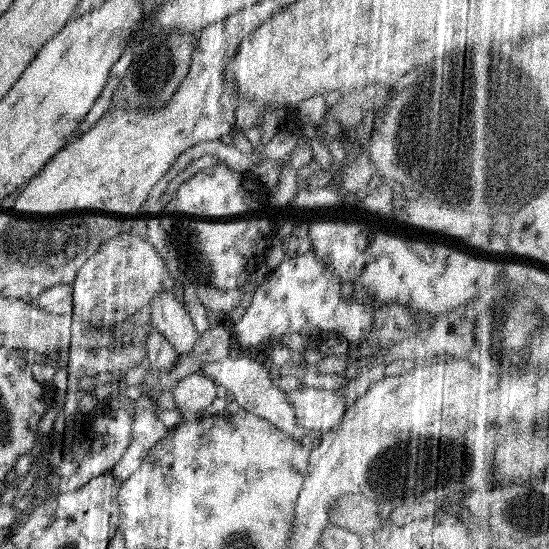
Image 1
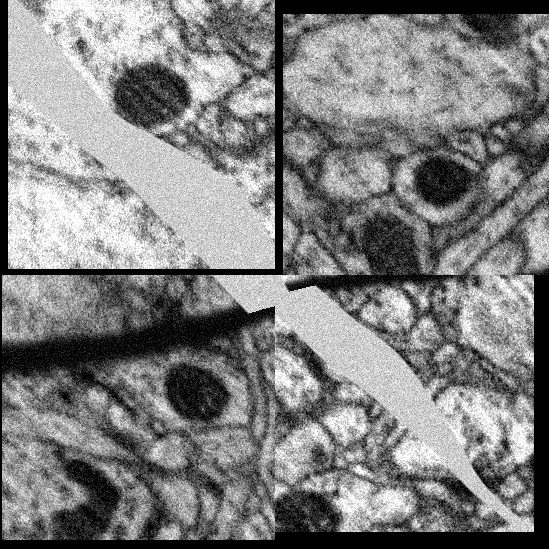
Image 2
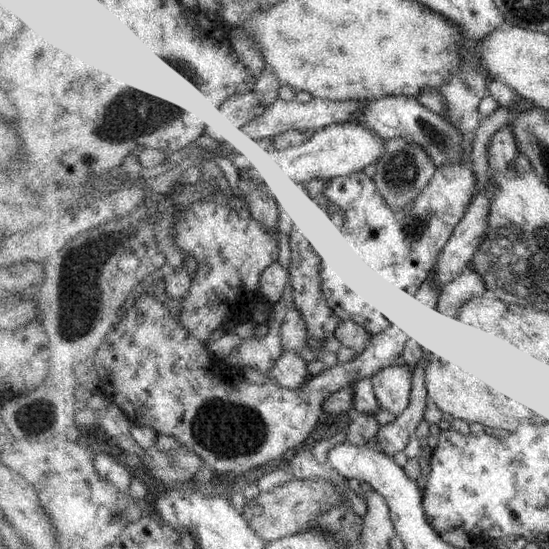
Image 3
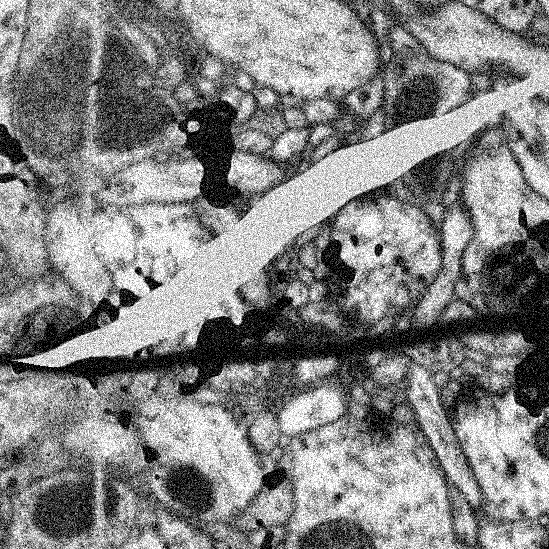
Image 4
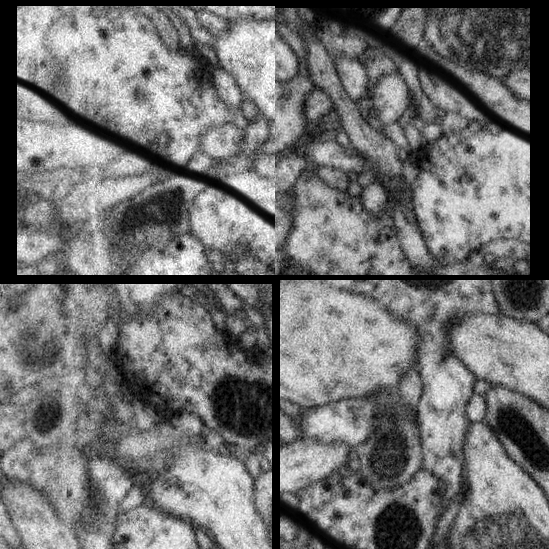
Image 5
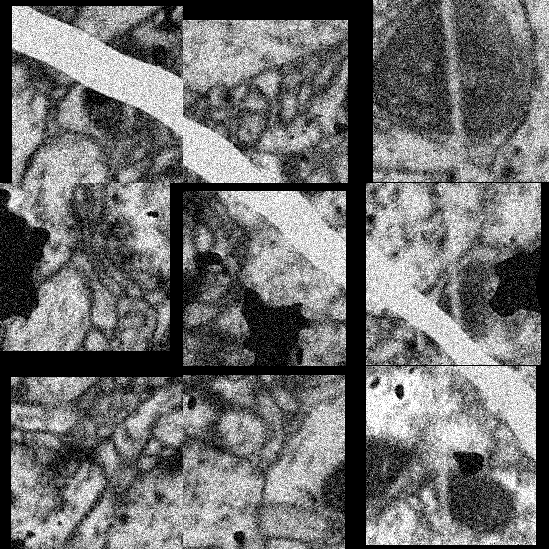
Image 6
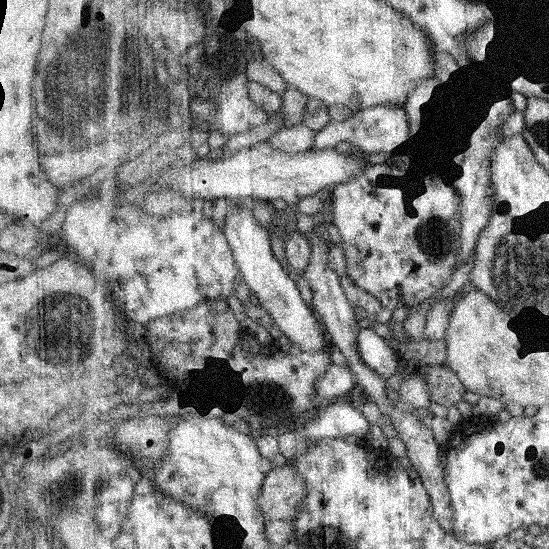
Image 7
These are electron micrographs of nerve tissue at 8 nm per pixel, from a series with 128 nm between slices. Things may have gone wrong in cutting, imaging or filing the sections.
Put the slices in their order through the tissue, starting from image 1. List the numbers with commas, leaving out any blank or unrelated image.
1, 6, 4, 7, 5, 3, 2

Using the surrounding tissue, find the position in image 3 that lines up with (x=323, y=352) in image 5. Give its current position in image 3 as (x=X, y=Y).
(x=336, y=47)

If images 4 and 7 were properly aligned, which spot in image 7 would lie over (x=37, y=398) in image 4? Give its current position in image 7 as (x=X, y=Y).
(x=35, y=397)

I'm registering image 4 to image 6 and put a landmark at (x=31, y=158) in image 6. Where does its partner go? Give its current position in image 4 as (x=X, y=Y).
(x=514, y=157)

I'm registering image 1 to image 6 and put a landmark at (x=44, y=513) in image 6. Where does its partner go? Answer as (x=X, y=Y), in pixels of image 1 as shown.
(x=59, y=464)

